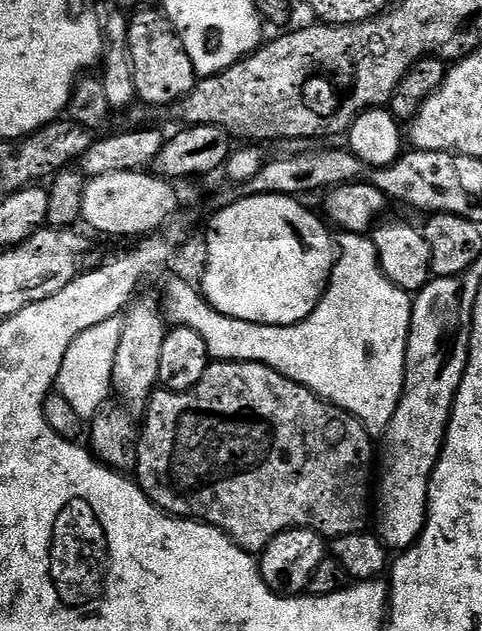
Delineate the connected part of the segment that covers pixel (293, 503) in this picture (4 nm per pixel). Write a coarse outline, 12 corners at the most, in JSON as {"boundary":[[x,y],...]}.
{"boundary":[[264,363],[157,389],[134,478],[259,553],[365,530],[373,436]]}

